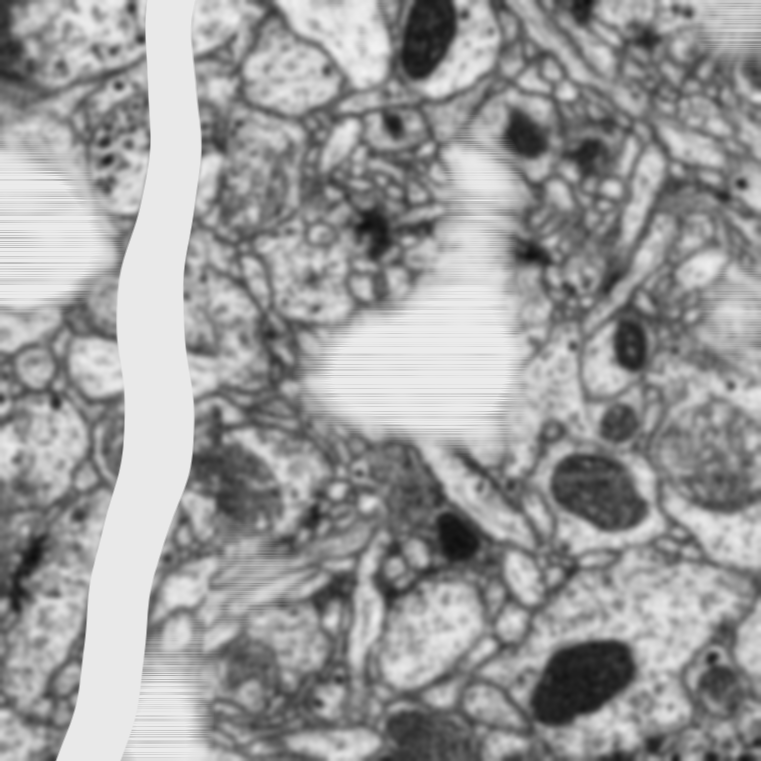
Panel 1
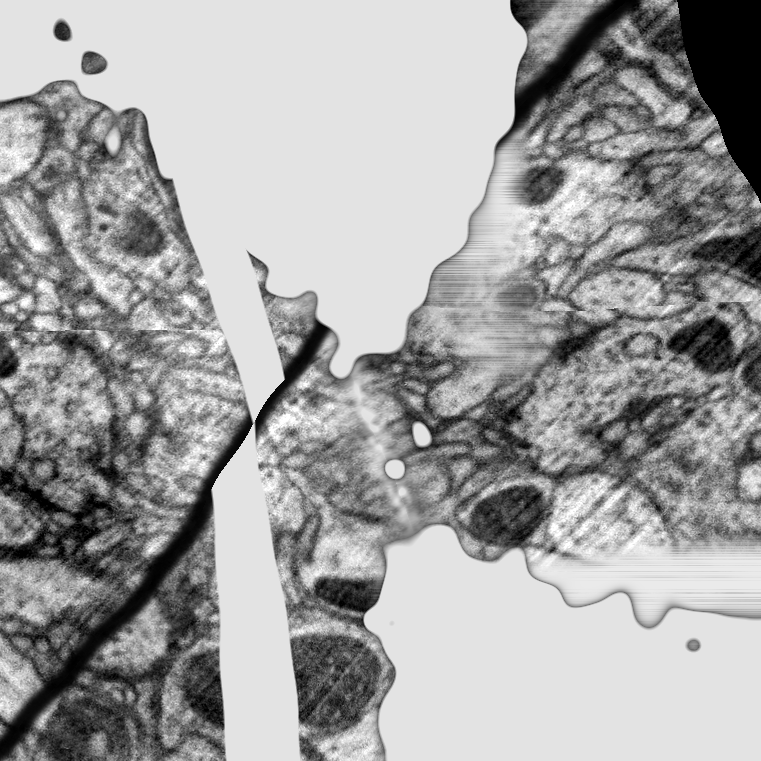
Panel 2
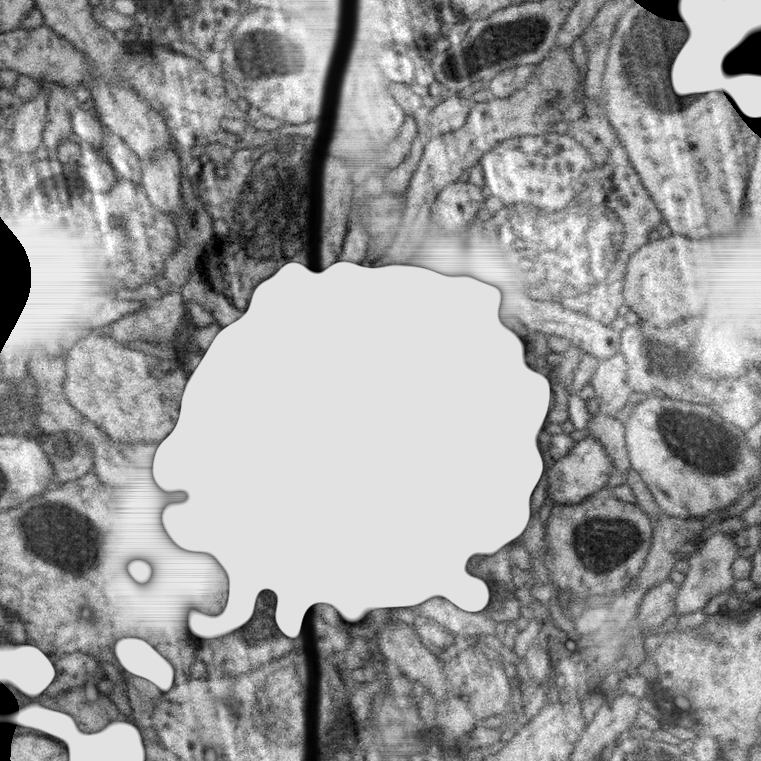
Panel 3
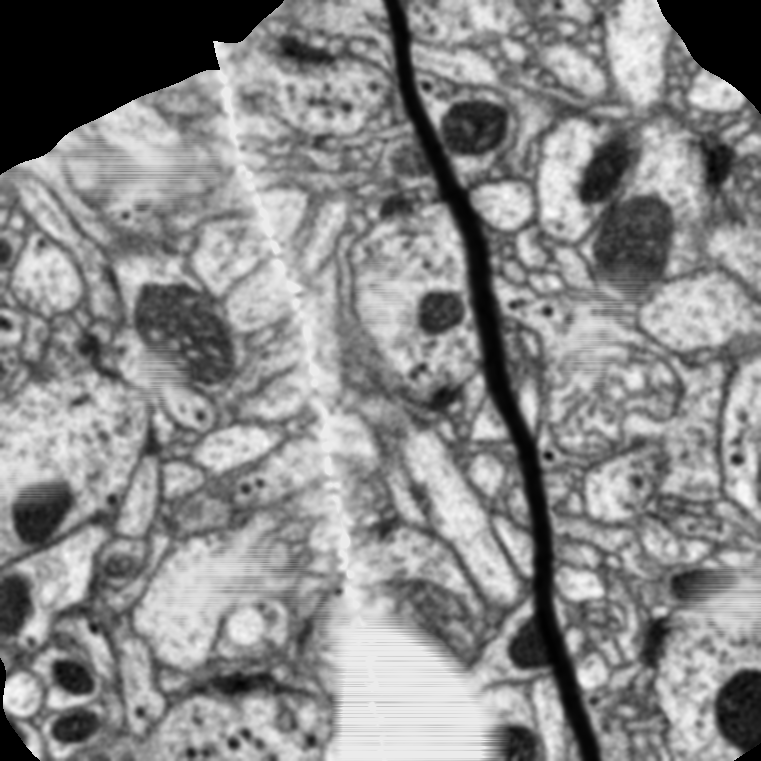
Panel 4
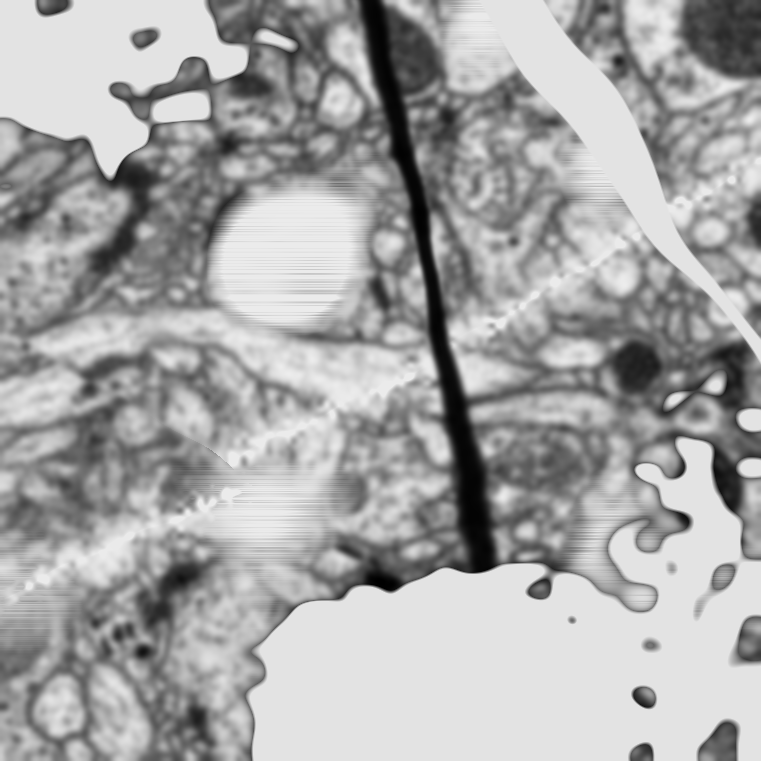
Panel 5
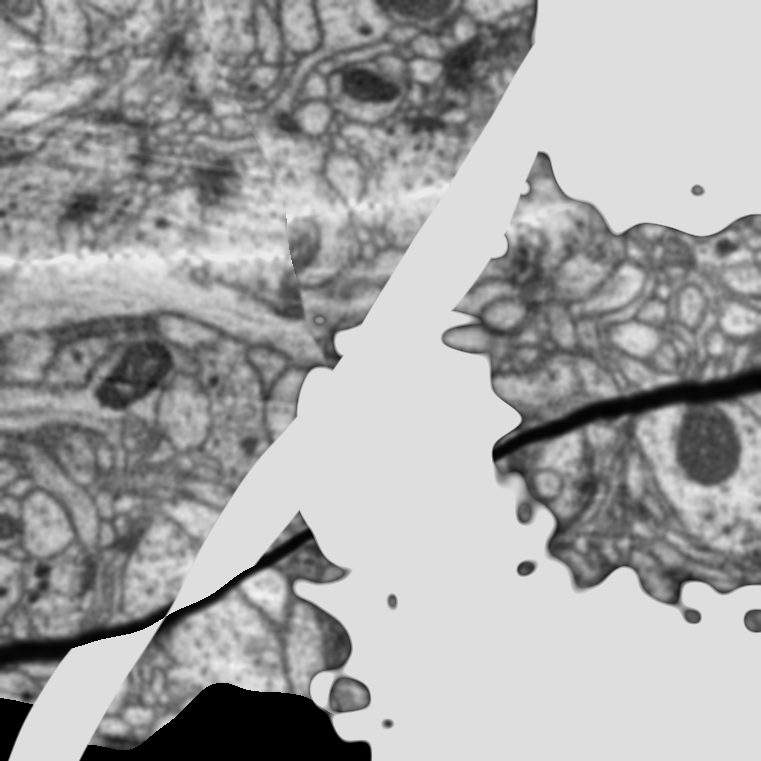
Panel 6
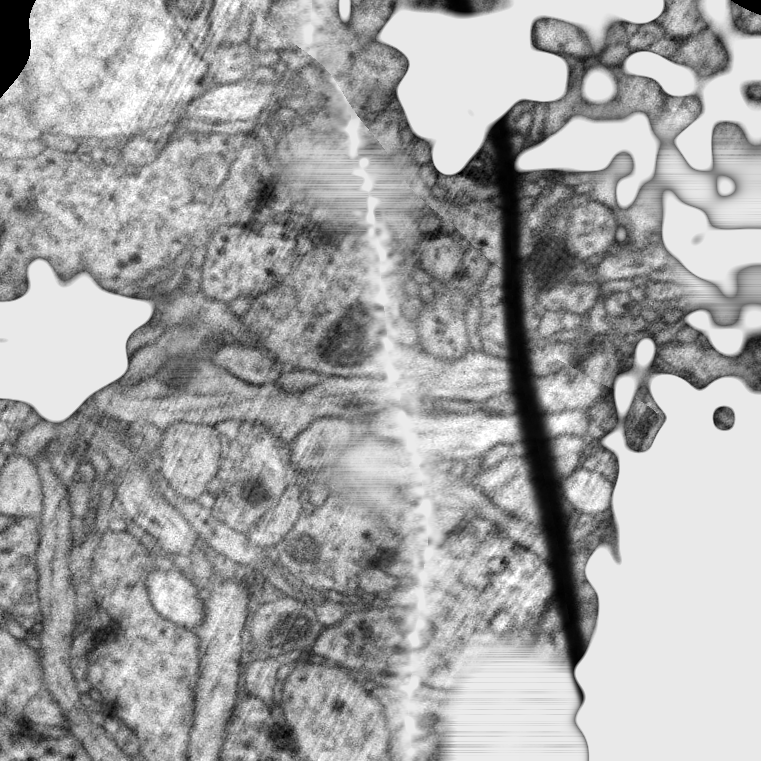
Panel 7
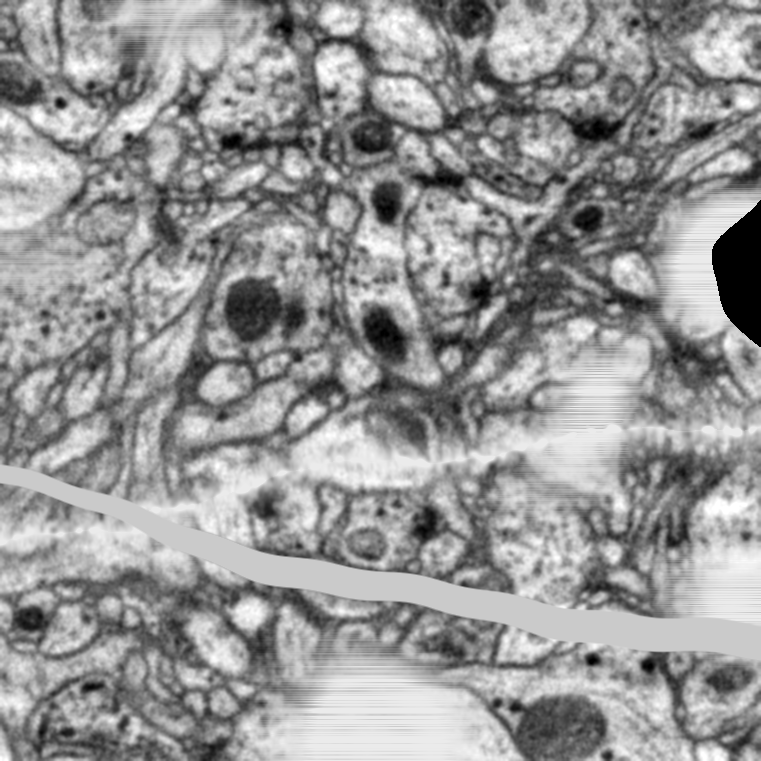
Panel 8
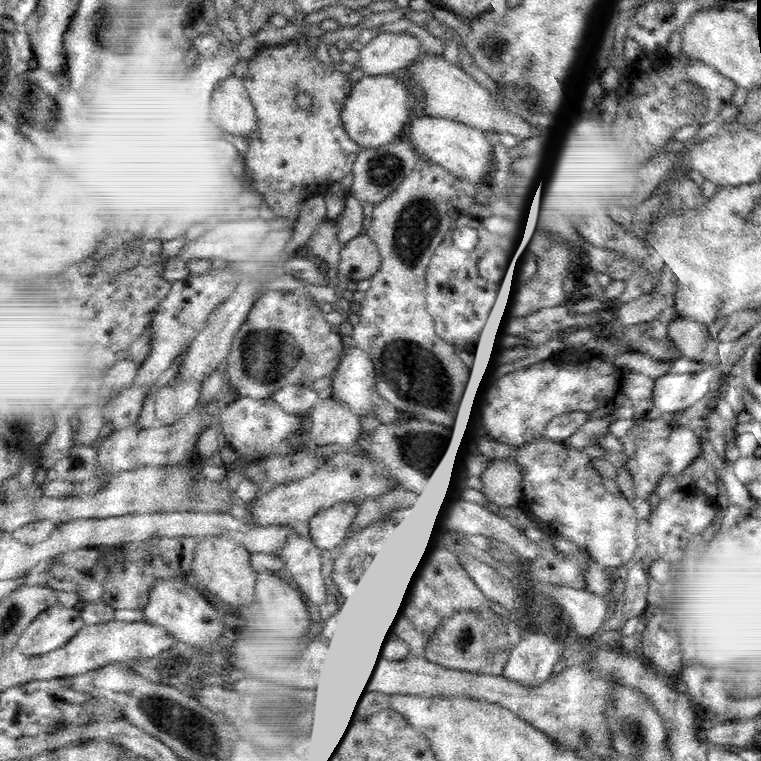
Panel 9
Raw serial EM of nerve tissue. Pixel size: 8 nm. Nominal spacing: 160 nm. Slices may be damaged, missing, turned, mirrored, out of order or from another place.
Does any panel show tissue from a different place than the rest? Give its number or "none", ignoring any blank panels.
2

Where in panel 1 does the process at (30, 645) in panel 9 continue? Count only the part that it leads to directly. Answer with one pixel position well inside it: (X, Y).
(733, 452)

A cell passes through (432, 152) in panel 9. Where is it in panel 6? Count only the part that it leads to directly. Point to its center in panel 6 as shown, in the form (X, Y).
(352, 19)

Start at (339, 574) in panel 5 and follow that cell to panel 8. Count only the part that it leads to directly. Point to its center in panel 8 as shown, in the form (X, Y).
(335, 503)

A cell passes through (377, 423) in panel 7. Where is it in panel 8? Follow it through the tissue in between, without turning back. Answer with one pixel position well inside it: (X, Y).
(356, 374)

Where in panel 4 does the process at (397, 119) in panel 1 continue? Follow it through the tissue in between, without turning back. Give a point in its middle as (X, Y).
(573, 270)

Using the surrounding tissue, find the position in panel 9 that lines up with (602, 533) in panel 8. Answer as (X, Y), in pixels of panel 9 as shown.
(597, 566)

